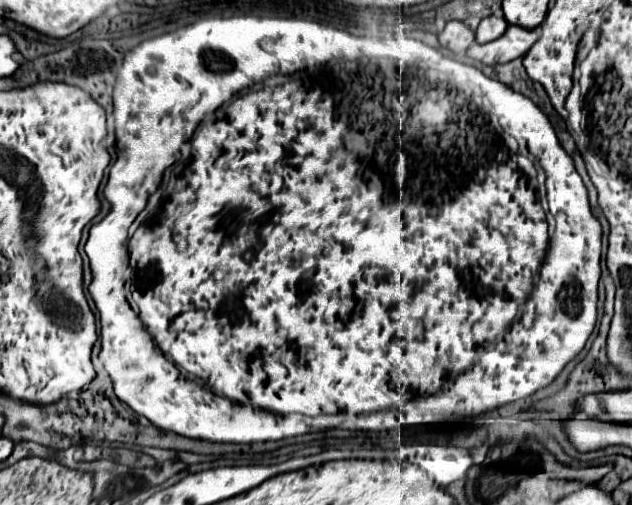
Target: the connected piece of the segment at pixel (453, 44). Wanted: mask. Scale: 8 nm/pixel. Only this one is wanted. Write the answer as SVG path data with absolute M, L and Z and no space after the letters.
M448 21L438 39L444 49L452 51L454 55L460 55L474 43L474 31L462 21Z

